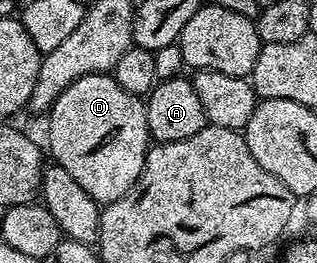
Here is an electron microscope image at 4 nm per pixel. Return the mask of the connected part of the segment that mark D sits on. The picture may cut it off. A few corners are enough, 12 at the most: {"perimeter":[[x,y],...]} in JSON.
{"perimeter":[[87,73],[51,104],[54,164],[94,201],[139,182],[147,106]]}

